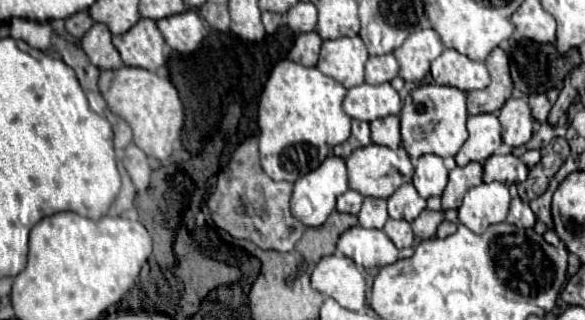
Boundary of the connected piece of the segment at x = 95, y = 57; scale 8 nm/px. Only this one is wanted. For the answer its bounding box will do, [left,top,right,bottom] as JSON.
[81,23,123,69]

